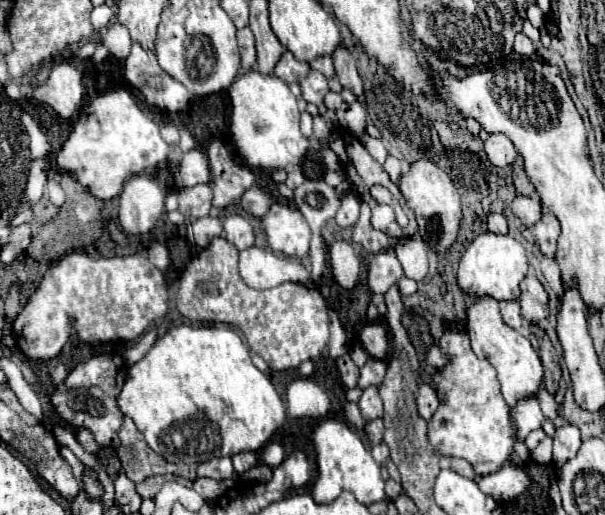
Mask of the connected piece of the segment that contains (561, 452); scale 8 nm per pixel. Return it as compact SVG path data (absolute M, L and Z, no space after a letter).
M563 425L557 429L553 439L553 465L561 467L565 461L573 459L581 447L579 429L573 425Z

